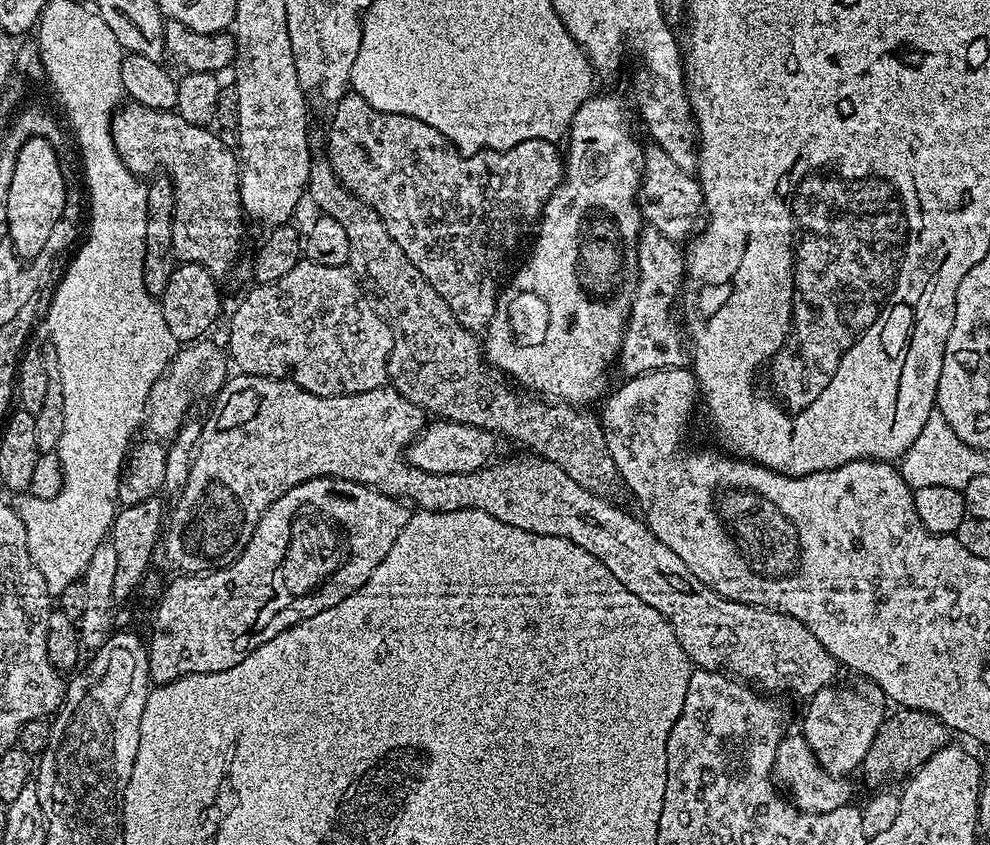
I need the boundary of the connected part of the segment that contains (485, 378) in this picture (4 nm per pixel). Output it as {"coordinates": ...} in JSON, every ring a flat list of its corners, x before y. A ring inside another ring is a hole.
{"coordinates":[[317,159,309,170,309,180,306,189,309,200,320,207,319,211,325,216,336,219,346,230,350,242,350,258,347,266,354,271,361,281,366,282,367,287,376,291,380,299,379,307,386,317,387,324,393,334,393,348,388,358,387,383,402,394,402,398,410,398,425,413,433,417,448,421,456,421,462,425,472,425,476,429,484,429,499,437,504,436,525,444,529,453,543,456,545,460,554,462,578,482,578,486,586,486,594,494,605,498,612,498,616,487,621,487,622,481,618,470,614,466,614,458,610,458,610,450,606,442,606,434,600,425,600,417,595,411,585,410,583,407,570,404,568,401,548,401,538,398,522,398,521,393,515,387,507,388,505,381,490,367,478,339,477,333,466,330,454,318,450,306,442,302,442,294,422,278,418,266,402,254,402,246,390,238,390,230,382,226,382,218,366,202,362,202,345,188,344,184,334,174,334,170,328,165,327,159]]}

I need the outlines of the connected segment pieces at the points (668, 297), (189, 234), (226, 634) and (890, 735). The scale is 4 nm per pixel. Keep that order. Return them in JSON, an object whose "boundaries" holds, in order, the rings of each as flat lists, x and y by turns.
{"boundaries":[[[647,226,641,227,640,229,640,238,636,242,636,290,634,293,634,299,632,302,632,313,628,315,628,325,624,327,624,345,620,347,620,354,618,357,619,363,622,365,624,363,624,373,625,377,629,376,641,376,642,374,646,374,647,372,653,372,656,368,682,368,685,367,686,360,684,360,684,352,686,356,686,348,683,348,680,345,680,332,676,329,676,324,672,321,672,303,676,300,676,295,680,292,680,284,685,283,686,280,686,265,684,262,684,252,682,251,681,245,677,243,675,240,671,240,670,238,666,238,664,235,658,231,656,228,649,228]],[[131,102,112,117,114,146,132,175,147,177,157,171,156,164,161,164,172,179,173,256,177,261,202,266,211,276,223,278,240,256,246,216,240,205,241,169,237,153,231,147,228,149,212,130,189,124,175,110,159,112]],[[319,476,294,486,264,511,264,517,258,522,254,534,248,539,246,546,240,552,240,557,235,562,214,572,177,575,175,577,177,580,169,588,167,585,160,592,158,596,160,605,157,606,156,617,152,620,152,641,149,639,146,644,149,681,153,685,159,686,169,684,190,674,230,670,230,666,238,666,242,662,242,658,246,658,249,652,256,649,259,644,270,642,270,638,274,638,274,634,282,634,282,630,286,630,306,618,314,618,314,614,322,614,322,610,326,610,330,606,338,606,338,602,342,602,342,598,354,594,354,590,361,588,366,582,366,578,370,578,370,574,374,574,378,562,382,562,382,558,386,558,386,554,390,554,390,546,394,546,394,538,398,538,398,534,402,534,402,526,406,526,409,515,409,505,403,499,387,496,386,493,379,492,376,488,369,488,367,484,350,482,349,480,335,480,332,476]],[[917,708,895,709,896,713,885,715,878,726,878,734,874,734,874,742,870,742,870,750,866,750,866,758,862,765,862,773,872,786,884,786,891,776,907,777,921,768,931,756,938,754,950,742,950,729,929,712]]]}

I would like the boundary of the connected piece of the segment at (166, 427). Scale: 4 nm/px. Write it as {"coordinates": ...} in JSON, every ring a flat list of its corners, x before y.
{"coordinates":[[201,338,181,347,168,368,154,382,148,395,148,407,145,409,144,422,153,437,160,440,171,439,189,417,188,411,199,400,215,397,230,375,230,360,225,349,212,341]]}

